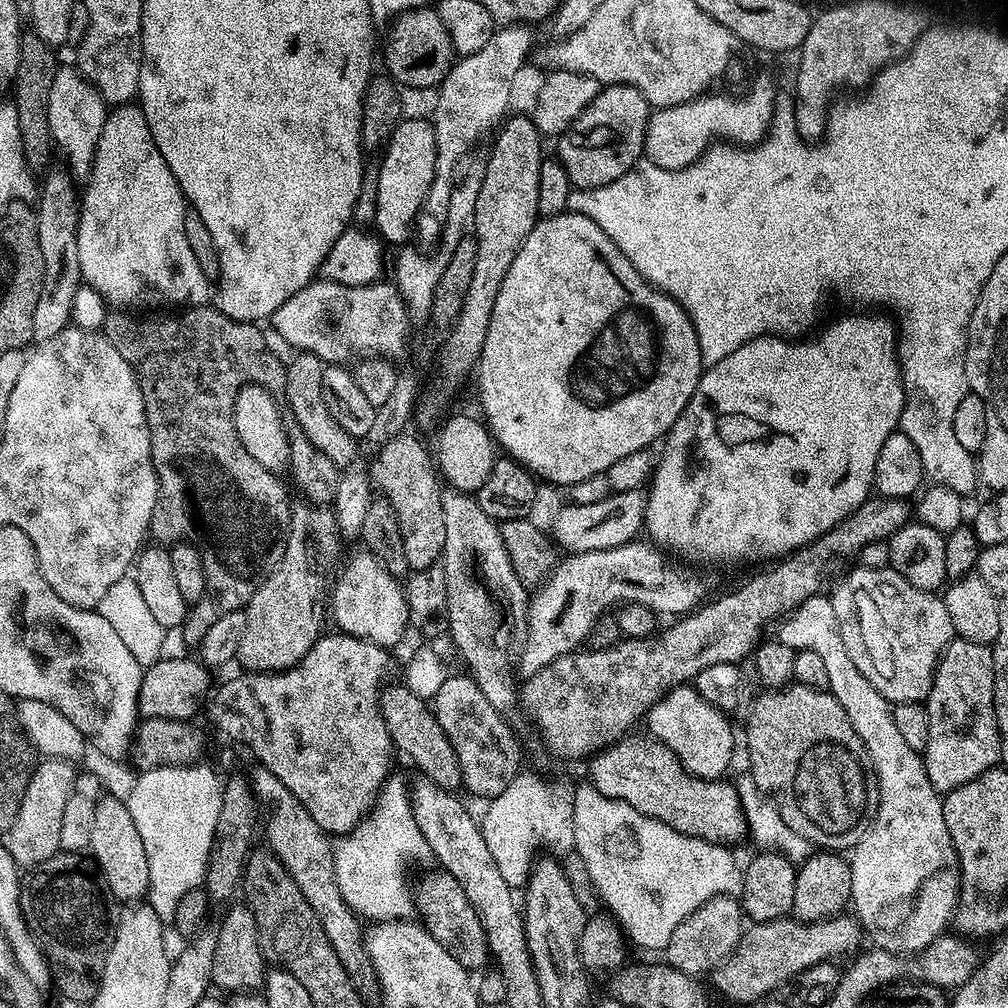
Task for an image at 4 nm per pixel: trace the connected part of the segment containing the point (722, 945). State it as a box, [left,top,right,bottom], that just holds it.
[666,895,746,978]

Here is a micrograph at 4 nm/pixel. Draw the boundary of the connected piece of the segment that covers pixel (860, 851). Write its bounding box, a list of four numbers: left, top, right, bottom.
[775,595,960,954]

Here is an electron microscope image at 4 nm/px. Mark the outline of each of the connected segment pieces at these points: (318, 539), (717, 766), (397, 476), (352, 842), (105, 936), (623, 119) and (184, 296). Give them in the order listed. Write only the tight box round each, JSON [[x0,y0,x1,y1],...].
[[236,502,342,672],[646,686,736,780],[370,434,446,569],[332,778,432,921],[20,850,114,1005],[555,84,650,189],[78,103,213,310]]

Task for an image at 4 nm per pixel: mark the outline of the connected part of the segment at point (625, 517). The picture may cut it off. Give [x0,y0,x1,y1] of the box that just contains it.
[550,490,648,553]

